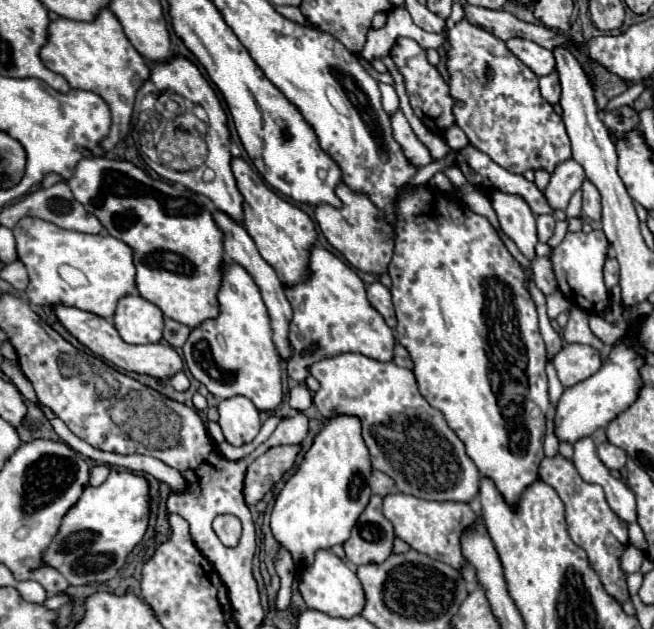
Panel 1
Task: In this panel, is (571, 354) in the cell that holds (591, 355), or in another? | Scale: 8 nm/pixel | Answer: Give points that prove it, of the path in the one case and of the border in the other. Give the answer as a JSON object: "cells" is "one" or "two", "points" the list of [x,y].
{"cells":"one","points":[[581,354]]}

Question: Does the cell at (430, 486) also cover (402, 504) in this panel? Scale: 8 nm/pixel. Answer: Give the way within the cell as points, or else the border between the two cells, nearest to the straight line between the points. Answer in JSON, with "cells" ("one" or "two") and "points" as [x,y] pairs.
{"cells":"two","points":[[396,491],[400,493],[406,493],[406,495],[413,495],[414,497],[419,497],[420,499],[427,499],[430,501],[455,501],[470,504]]}

